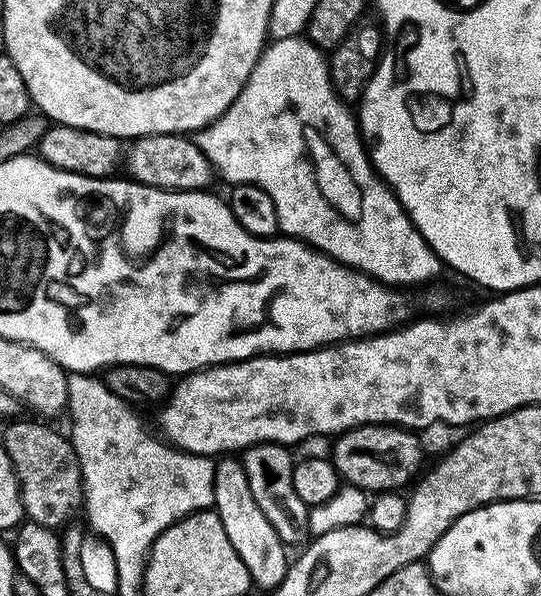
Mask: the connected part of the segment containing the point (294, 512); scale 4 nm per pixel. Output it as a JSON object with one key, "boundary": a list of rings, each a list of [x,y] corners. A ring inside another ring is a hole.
{"boundary":[[[266,441],[263,445],[251,445],[243,450],[242,460],[246,479],[250,483],[250,495],[262,507],[262,515],[270,519],[270,527],[278,531],[278,539],[282,539],[285,546],[303,546],[309,540],[308,513],[310,506],[298,499],[298,491],[294,491],[294,475],[292,466],[294,457],[291,457],[289,450],[283,445],[277,445],[274,441]]]}

